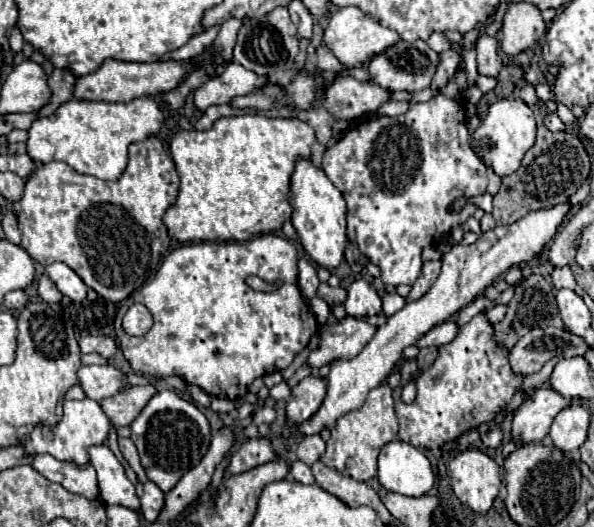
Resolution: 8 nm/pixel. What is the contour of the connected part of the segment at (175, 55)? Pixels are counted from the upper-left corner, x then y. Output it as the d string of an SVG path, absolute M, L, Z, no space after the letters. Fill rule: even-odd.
M213 27L213 29L205 31L205 33L195 35L193 39L189 39L189 41L187 41L183 47L179 47L177 51L165 53L165 55L161 57L161 61L171 61L171 59L173 59L173 61L187 61L187 59L193 59L193 57L201 55L201 53L205 51L205 47L213 43L217 31L219 31L219 27Z

